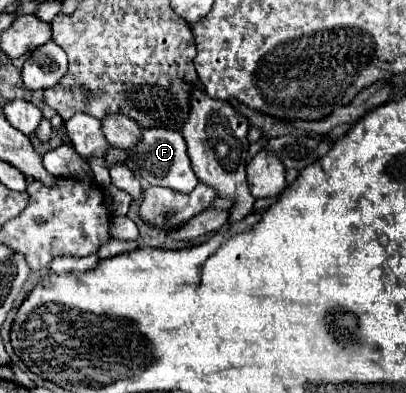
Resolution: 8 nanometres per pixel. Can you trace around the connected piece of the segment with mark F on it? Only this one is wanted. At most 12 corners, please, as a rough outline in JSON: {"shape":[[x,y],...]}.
{"shape":[[143,128],[131,150],[109,148],[153,186],[191,192],[199,180],[177,130]]}

